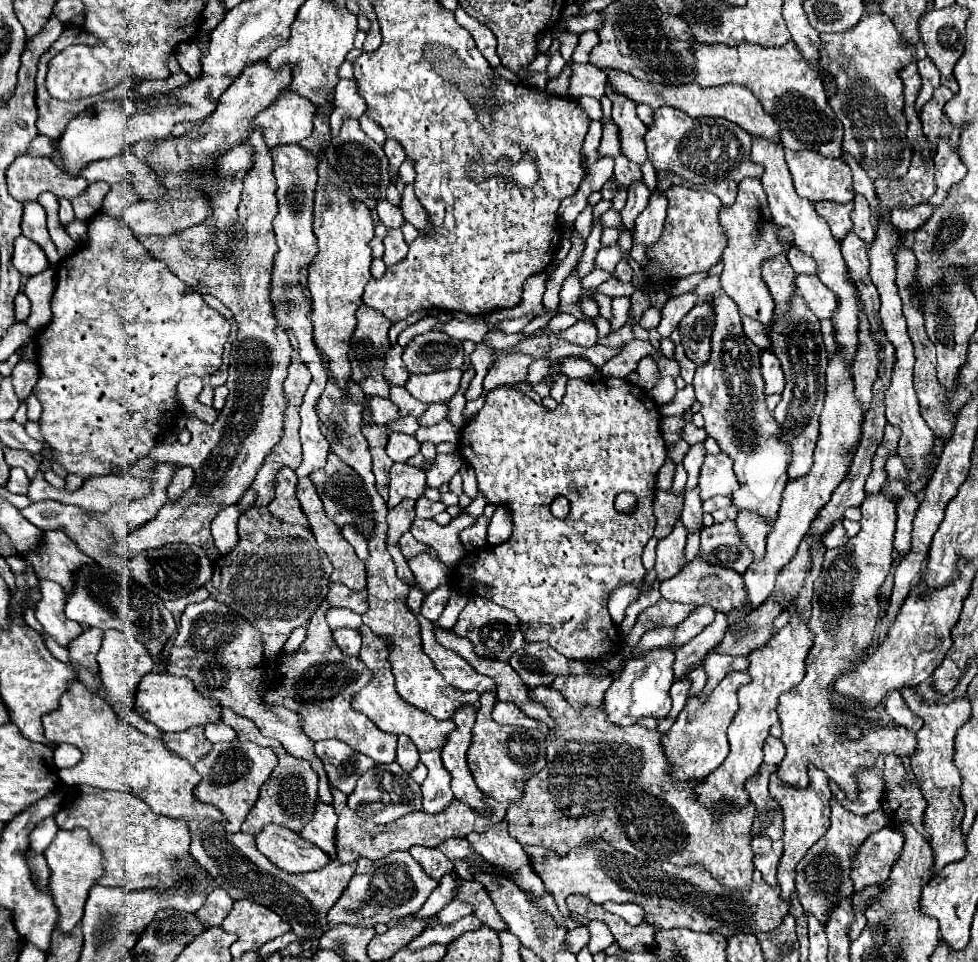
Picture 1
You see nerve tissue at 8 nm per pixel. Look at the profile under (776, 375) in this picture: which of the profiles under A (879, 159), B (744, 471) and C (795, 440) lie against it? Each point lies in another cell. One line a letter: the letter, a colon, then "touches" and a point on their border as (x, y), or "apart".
A: apart
B: touches (761, 375)
C: touches (781, 368)

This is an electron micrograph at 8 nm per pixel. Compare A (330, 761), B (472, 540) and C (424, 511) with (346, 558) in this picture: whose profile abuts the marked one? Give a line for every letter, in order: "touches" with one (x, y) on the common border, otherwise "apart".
A: apart
B: apart
C: apart

